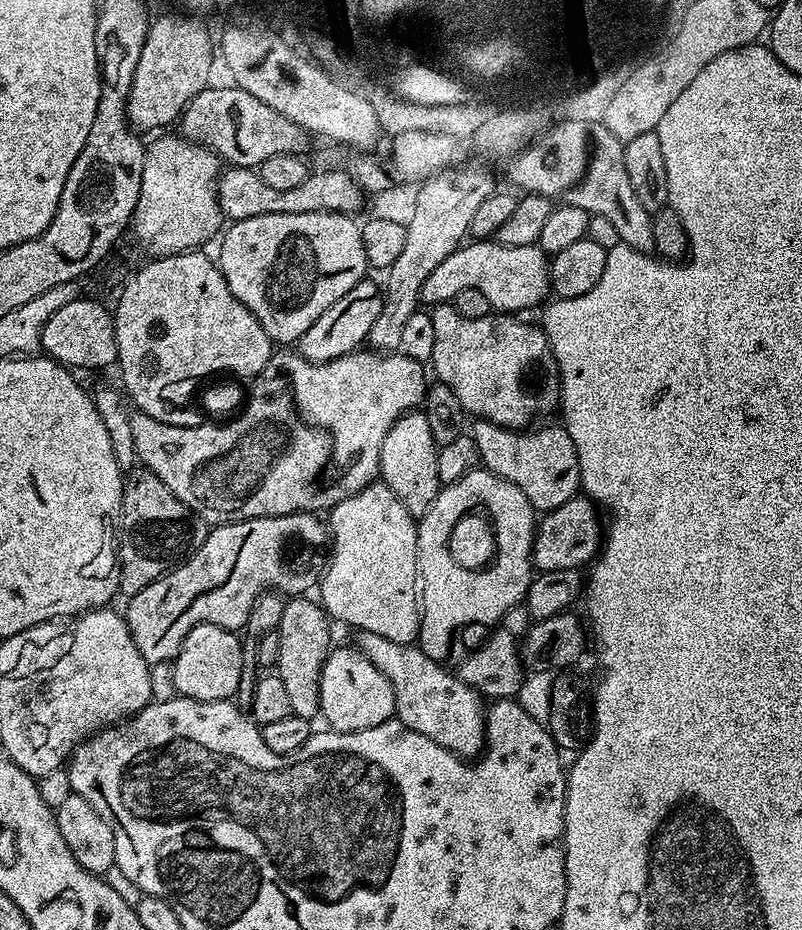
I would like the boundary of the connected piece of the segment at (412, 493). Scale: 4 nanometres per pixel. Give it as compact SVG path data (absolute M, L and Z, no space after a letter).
M413 410L405 416L400 416L394 426L382 440L380 451L379 479L406 506L406 510L413 518L419 518L430 510L434 498L441 490L441 482L438 478L438 458L434 434L430 434L430 422L423 411Z

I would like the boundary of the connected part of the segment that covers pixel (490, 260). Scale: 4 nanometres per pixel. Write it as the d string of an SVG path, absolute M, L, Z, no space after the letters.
M492 238L473 239L461 244L450 258L445 258L437 268L430 270L430 278L426 278L422 285L420 299L425 305L435 306L451 302L461 290L477 288L486 294L497 313L524 314L527 308L543 305L549 299L551 286L550 256L540 249L539 243L510 246Z

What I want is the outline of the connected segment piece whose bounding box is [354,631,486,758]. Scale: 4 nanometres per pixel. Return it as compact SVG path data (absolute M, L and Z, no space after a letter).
M357 631L355 647L370 658L396 691L395 719L403 722L405 728L418 734L426 734L430 742L438 742L461 758L476 758L486 747L486 719L480 693L461 680L455 671L447 672L445 665L431 658L418 646L405 646L382 638L382 634Z

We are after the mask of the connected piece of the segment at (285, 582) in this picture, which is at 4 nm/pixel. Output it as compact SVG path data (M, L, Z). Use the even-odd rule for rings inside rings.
M295 512L285 516L263 516L253 520L239 520L233 524L215 525L209 531L206 542L202 542L198 551L184 563L175 565L157 580L150 582L150 586L138 590L138 594L127 597L128 629L142 658L152 666L163 660L175 660L186 634L190 634L190 630L199 624L243 629L261 592L275 590L288 598L311 593L311 588L313 591L319 585L330 555L330 528L320 519L319 515L310 512Z

